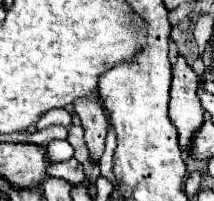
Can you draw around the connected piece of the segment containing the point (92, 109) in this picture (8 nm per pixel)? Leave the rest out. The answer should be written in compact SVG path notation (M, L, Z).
M78 99L78 103L74 103L74 109L84 127L84 141L90 151L90 161L98 165L104 153L104 139L108 127L106 115L96 99Z

